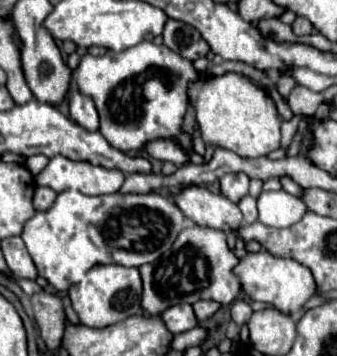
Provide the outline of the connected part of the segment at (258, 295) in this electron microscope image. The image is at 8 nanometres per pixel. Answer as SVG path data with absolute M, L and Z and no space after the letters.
M258 251L258 253L246 253L238 265L234 267L234 275L240 279L240 285L244 293L252 301L264 301L274 305L278 311L286 315L296 315L302 311L302 305L316 293L316 283L308 267L296 263L294 259L282 259L274 257L268 251Z

